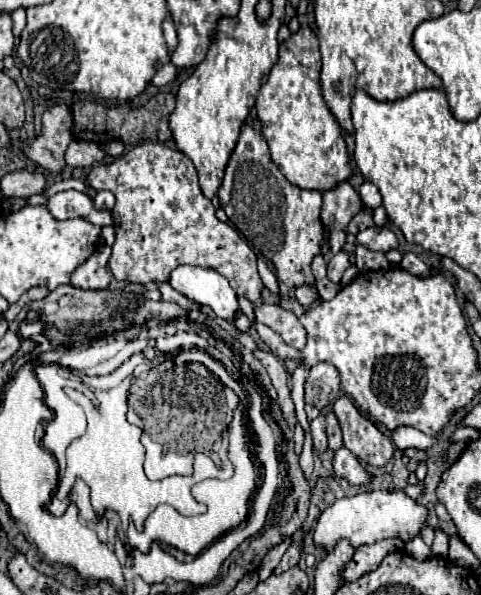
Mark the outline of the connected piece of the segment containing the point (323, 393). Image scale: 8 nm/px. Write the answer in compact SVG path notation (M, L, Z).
M318 362L310 368L310 376L306 380L306 404L322 410L326 404L338 398L340 390L340 374L328 362Z

